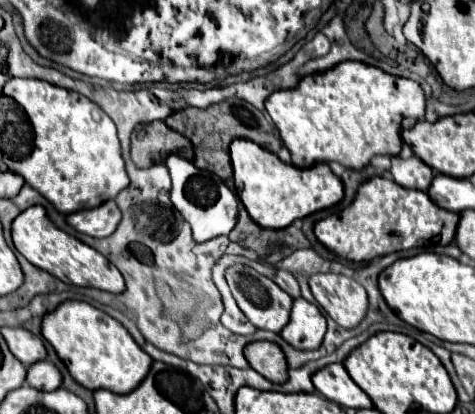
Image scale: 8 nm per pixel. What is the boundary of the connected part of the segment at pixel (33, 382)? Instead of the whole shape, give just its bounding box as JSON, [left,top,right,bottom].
[27,361,61,391]

